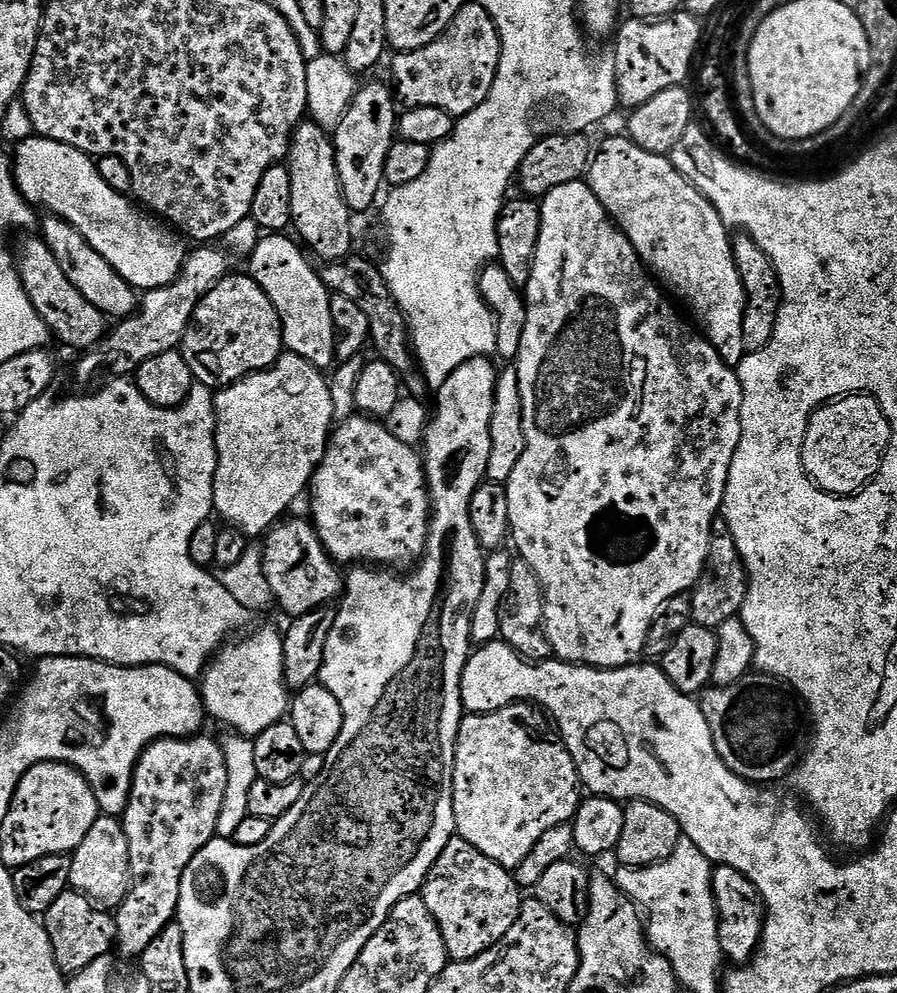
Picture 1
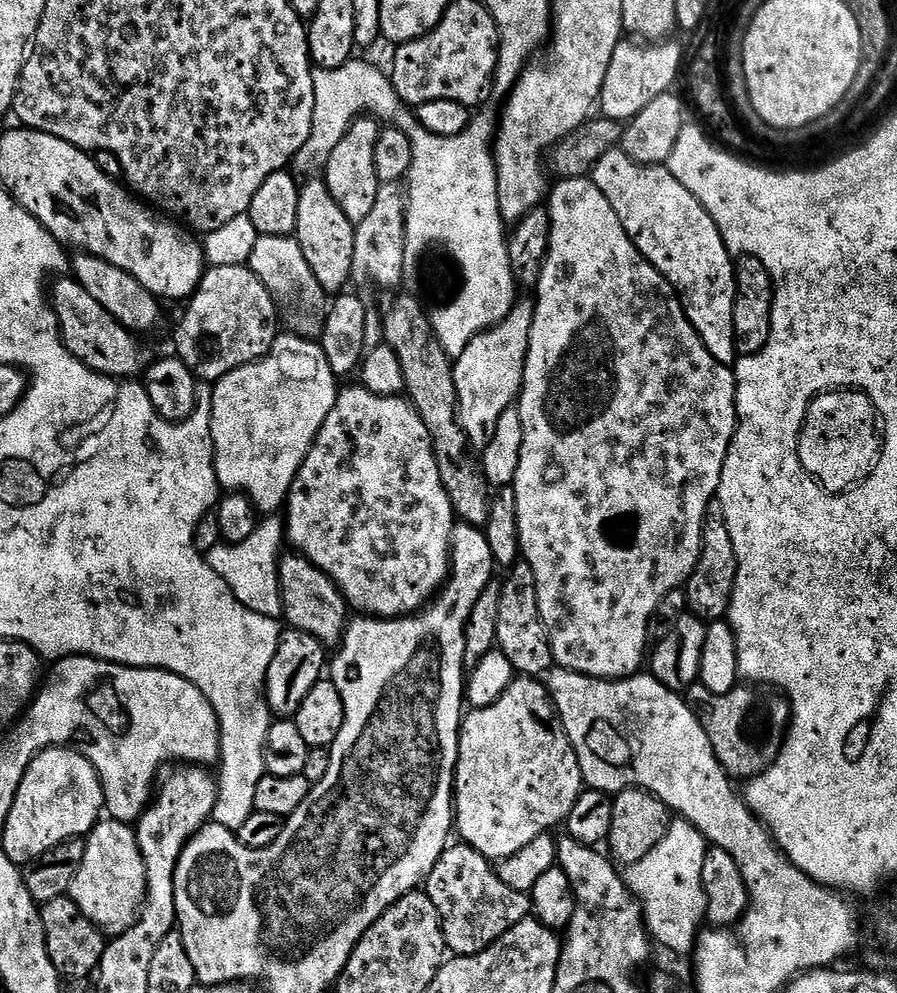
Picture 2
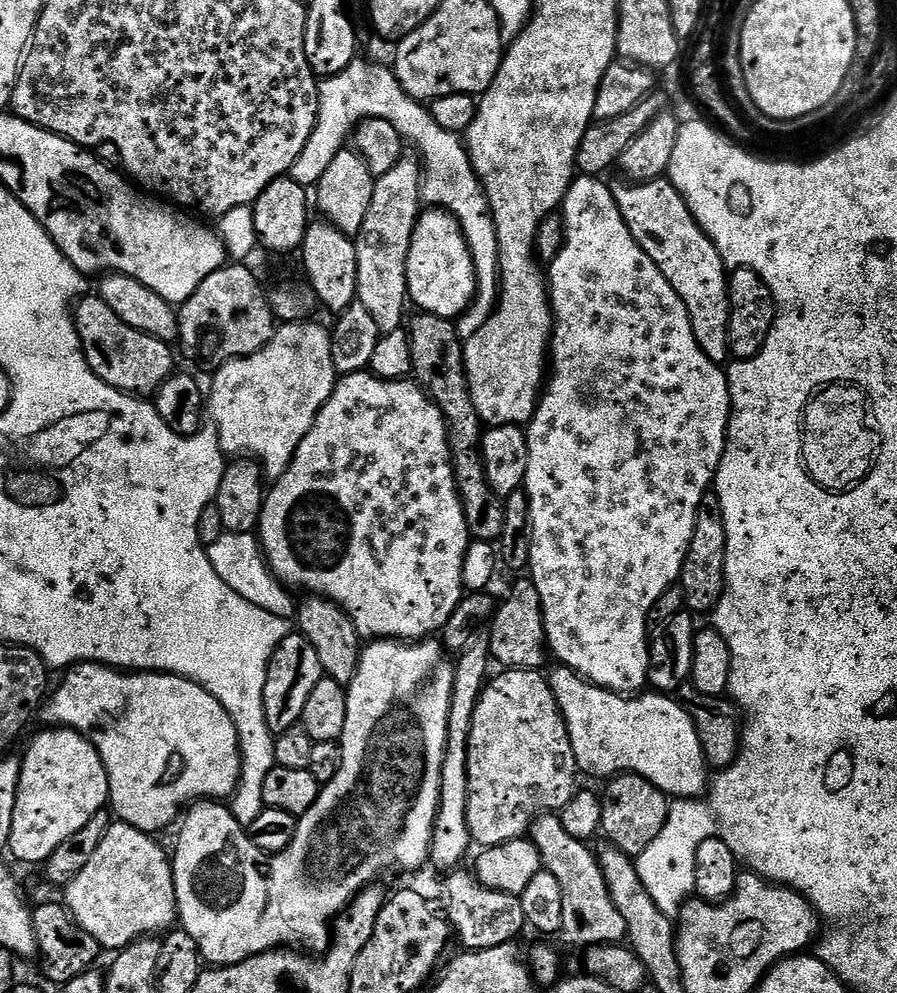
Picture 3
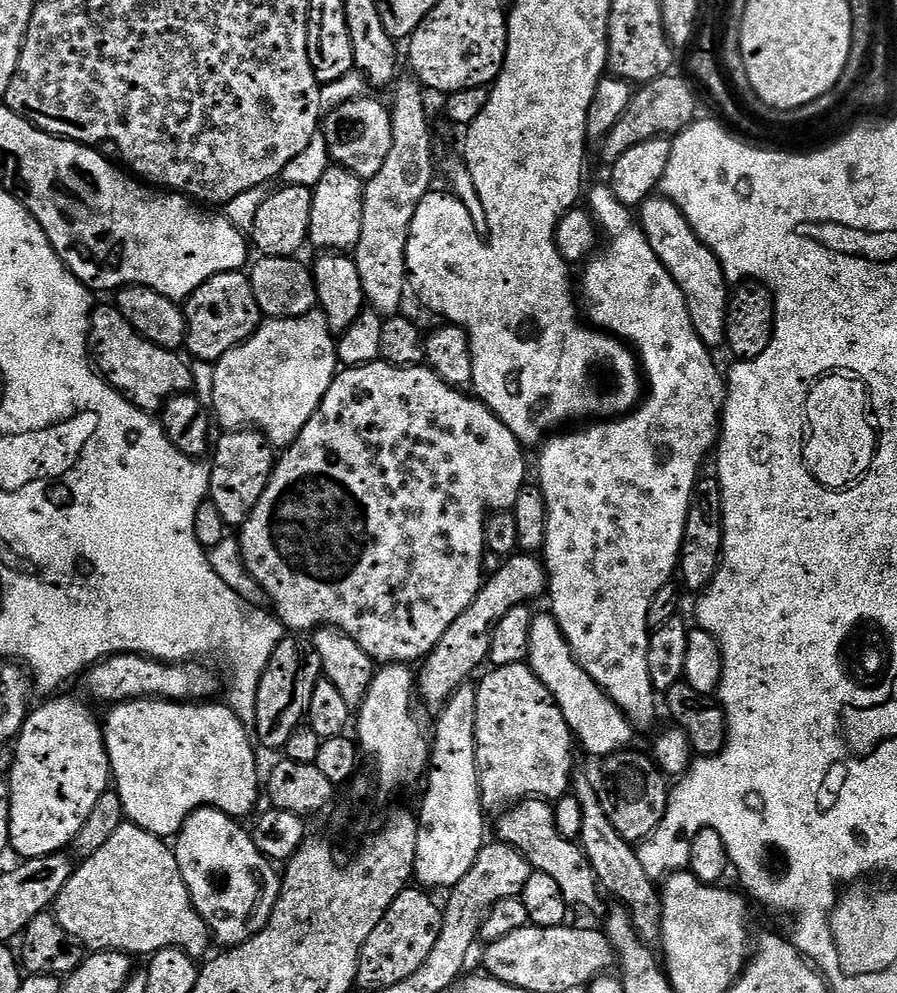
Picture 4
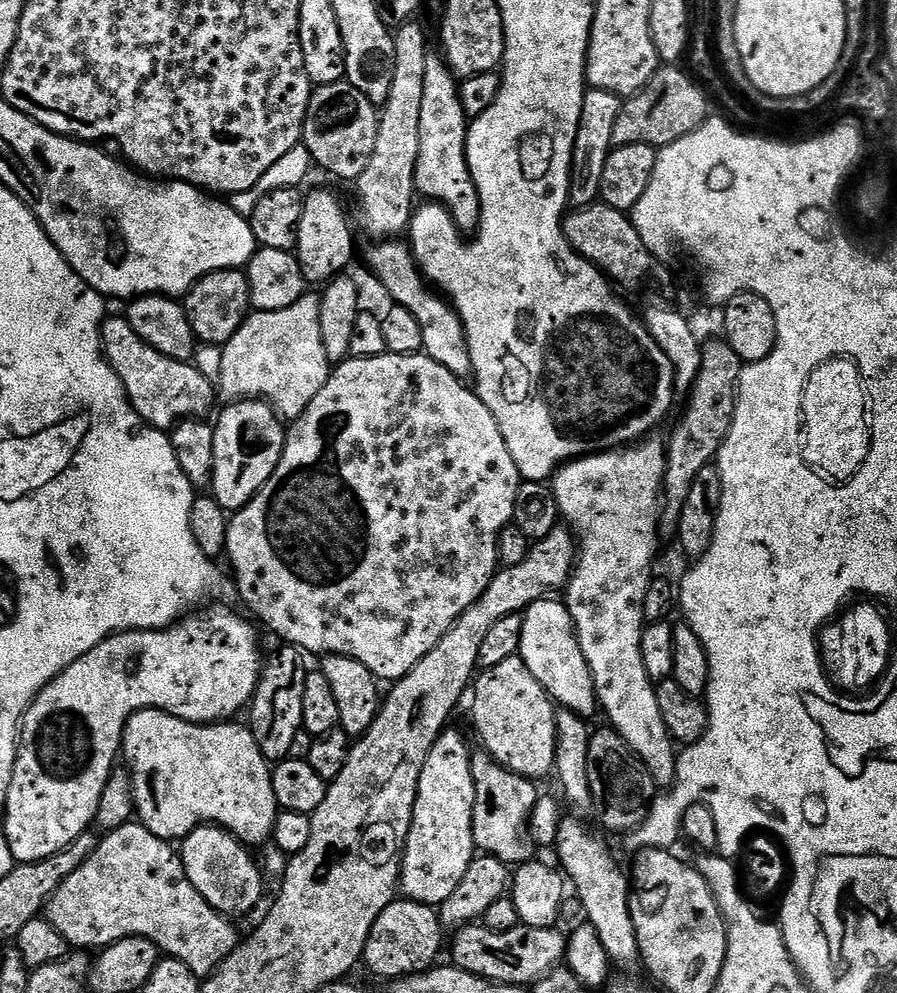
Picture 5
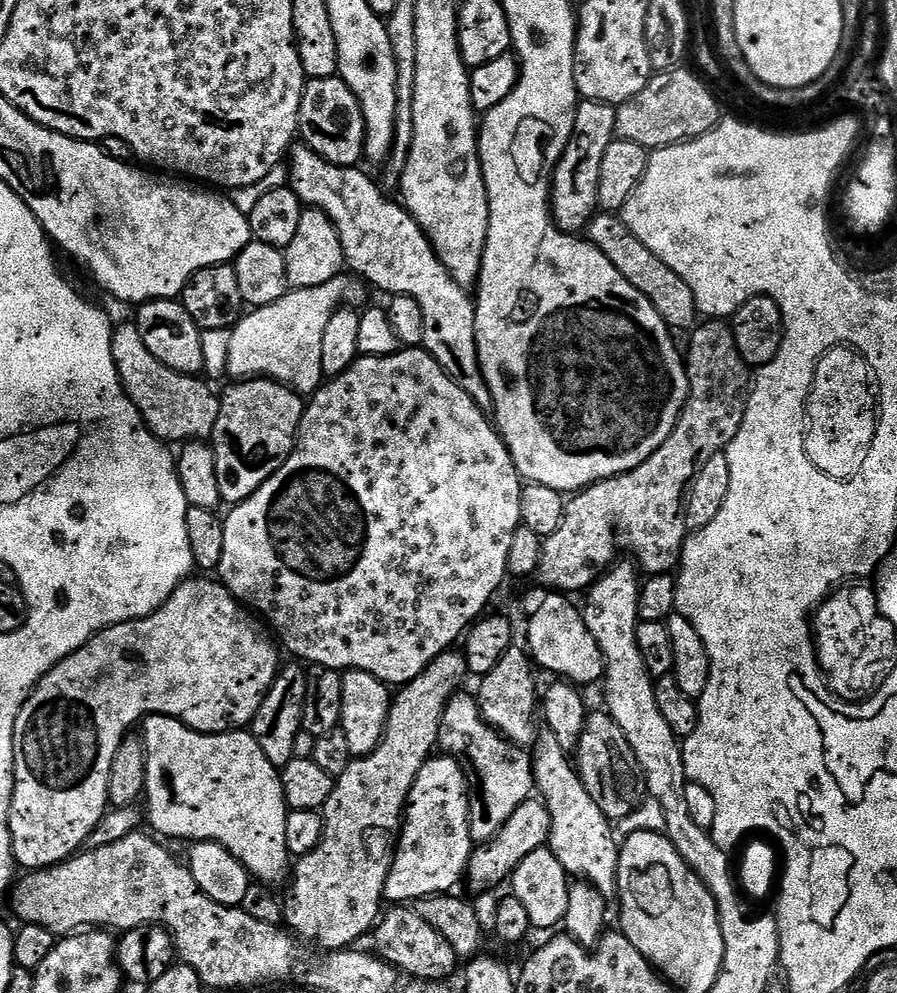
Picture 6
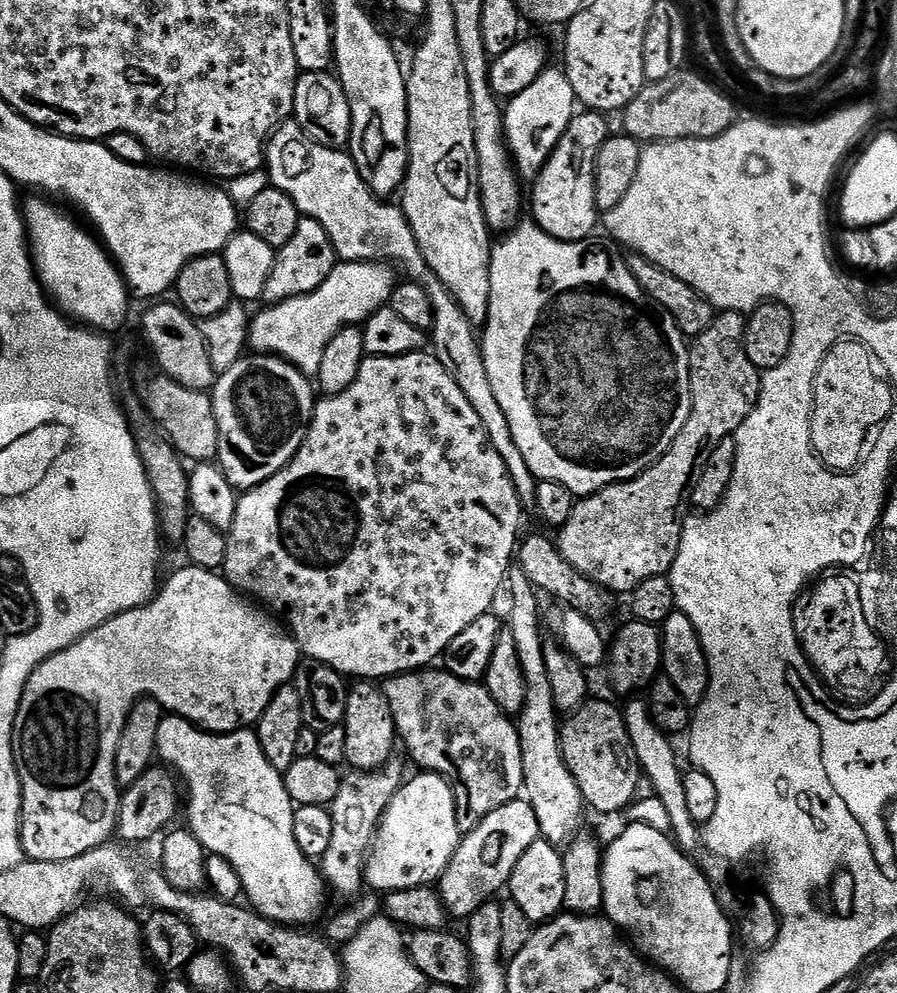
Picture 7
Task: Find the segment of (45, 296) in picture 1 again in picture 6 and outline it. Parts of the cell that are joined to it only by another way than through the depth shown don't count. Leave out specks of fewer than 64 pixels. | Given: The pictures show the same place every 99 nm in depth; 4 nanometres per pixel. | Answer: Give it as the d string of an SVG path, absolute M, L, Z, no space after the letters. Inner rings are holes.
M132 322L115 325L112 353L122 386L153 436L165 442L187 442L211 437L220 413L220 396L212 393L203 379L178 374L170 370L170 366L162 366L162 362L158 362L158 358L146 350L142 334L138 334Z

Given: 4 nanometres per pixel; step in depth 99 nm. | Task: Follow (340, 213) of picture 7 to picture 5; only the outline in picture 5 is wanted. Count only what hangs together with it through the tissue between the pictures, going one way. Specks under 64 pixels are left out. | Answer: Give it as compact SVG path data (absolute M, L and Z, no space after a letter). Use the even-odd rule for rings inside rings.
M391 238L373 243L373 248L368 252L368 264L372 267L373 274L380 279L381 286L388 291L392 302L401 308L410 310L410 314L418 318L418 326L422 326L424 352L430 358L434 358L434 362L446 366L450 374L461 378L471 377L472 359L468 353L468 343L464 337L464 327L460 316L439 291L433 290L426 283L409 245L404 242L399 244L399 242L399 239Z

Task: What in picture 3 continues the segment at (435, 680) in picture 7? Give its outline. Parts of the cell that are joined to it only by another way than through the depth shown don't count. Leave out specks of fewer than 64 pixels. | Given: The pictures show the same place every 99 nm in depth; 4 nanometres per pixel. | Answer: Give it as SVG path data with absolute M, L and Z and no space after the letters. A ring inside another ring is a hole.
M545 814L536 817L530 829L530 838L538 846L538 854L544 863L543 871L558 878L562 886L562 926L558 936L568 944L577 944L581 950L593 944L614 944L626 937L626 922L614 906L606 878L602 874L596 854L585 841L570 838L559 815Z

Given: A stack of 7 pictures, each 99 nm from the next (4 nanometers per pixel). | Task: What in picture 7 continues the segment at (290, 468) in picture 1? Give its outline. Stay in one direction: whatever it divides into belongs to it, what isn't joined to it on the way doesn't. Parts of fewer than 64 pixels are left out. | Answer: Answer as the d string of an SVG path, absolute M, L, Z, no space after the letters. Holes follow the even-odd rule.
M375 260L337 263L336 269L328 275L326 282L322 282L322 286L318 286L318 290L265 307L265 312L251 317L248 330L251 351L281 356L305 376L315 377L318 366L322 366L322 354L326 346L330 346L330 338L334 338L334 334L344 328L363 325L375 312L389 307L398 277L388 268L391 267L387 263Z

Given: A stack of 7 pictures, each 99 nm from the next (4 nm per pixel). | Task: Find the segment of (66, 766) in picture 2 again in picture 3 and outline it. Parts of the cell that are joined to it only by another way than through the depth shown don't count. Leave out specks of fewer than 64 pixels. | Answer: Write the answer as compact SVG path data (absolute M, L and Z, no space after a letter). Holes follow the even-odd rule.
M48 726L28 744L20 760L7 851L24 864L43 865L94 814L109 803L108 772L96 747L72 728Z

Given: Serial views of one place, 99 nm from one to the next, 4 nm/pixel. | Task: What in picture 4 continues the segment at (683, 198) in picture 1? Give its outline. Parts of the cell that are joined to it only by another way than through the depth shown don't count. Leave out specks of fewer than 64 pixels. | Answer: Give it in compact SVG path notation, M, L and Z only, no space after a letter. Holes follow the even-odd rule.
M653 194L640 205L638 223L644 231L644 237L650 242L650 250L658 254L658 262L666 266L670 278L674 278L674 282L682 290L690 322L698 338L702 338L709 349L716 350L719 344L721 347L725 343L724 319L728 309L730 281L725 278L716 255L698 239L696 231L692 229L690 222L686 222L678 206L664 199L663 195Z

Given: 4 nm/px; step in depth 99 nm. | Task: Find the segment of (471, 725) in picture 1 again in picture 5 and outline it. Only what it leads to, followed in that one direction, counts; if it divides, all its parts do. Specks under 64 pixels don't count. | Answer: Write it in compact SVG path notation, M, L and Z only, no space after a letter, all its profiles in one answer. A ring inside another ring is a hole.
M518 654L506 658L506 662L498 662L498 666L493 668L483 669L475 677L474 687L470 692L470 700L472 696L472 724L476 727L476 732L480 735L480 740L482 743L483 751L487 752L492 759L497 760L500 765L502 765L506 770L510 770L514 774L519 776L525 776L527 780L533 782L540 782L543 776L551 777L553 775L554 769L556 767L556 713L558 711L557 705L554 703L551 696L544 687L538 682L538 678L534 678L534 674L530 674L530 670L526 666L526 662Z

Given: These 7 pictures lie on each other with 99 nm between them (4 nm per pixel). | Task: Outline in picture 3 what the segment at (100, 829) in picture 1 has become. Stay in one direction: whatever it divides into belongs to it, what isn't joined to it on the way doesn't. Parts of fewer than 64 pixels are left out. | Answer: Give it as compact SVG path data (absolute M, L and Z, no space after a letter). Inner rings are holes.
M109 823L98 850L94 850L94 858L63 889L63 904L74 914L78 926L98 941L101 949L125 948L135 940L167 933L177 923L172 861L156 840L159 839L129 824Z

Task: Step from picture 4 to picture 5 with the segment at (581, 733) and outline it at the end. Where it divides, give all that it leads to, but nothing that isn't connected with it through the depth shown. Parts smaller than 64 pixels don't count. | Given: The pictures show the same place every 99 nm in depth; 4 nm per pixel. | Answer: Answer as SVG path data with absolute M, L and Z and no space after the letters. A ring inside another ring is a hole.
M545 598L525 608L522 615L522 642L518 655L526 662L530 674L538 678L560 708L592 718L598 712L596 687L592 685L592 675L576 637L576 627L568 613L567 603L560 601L559 604L556 598Z

